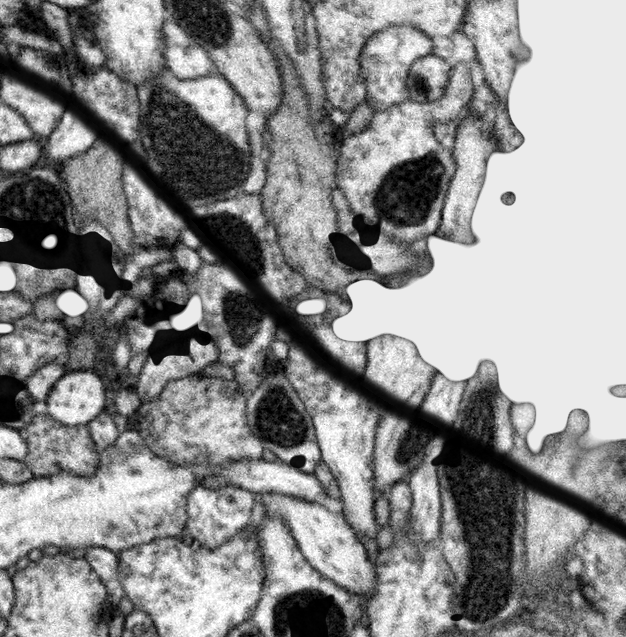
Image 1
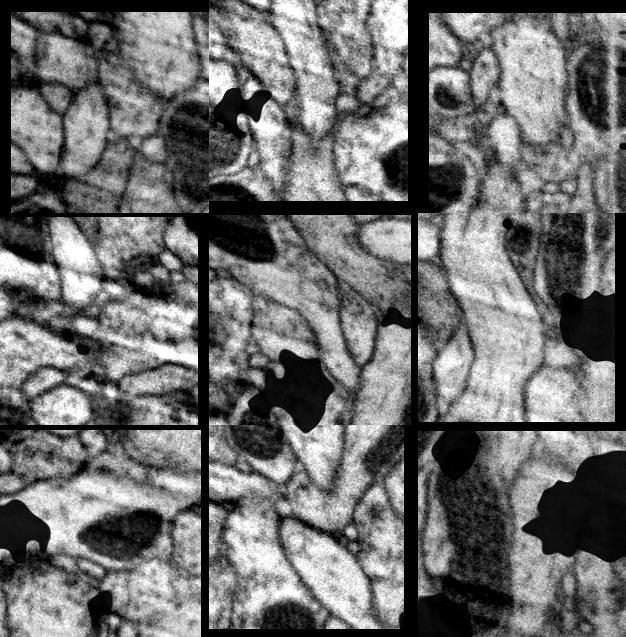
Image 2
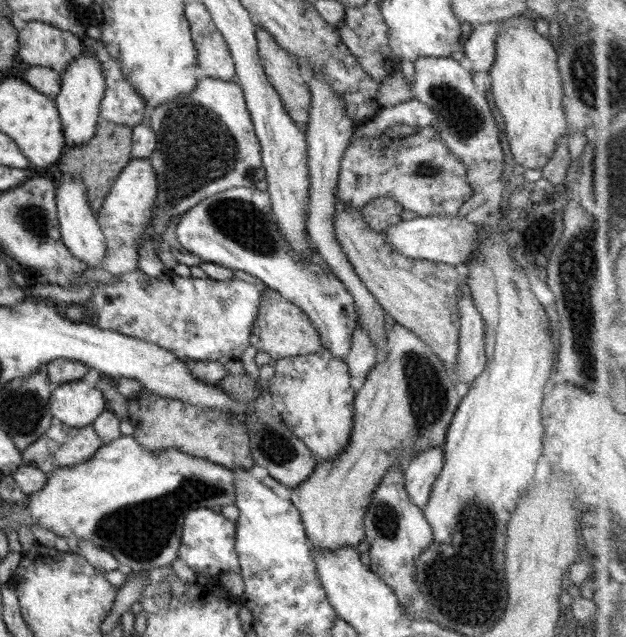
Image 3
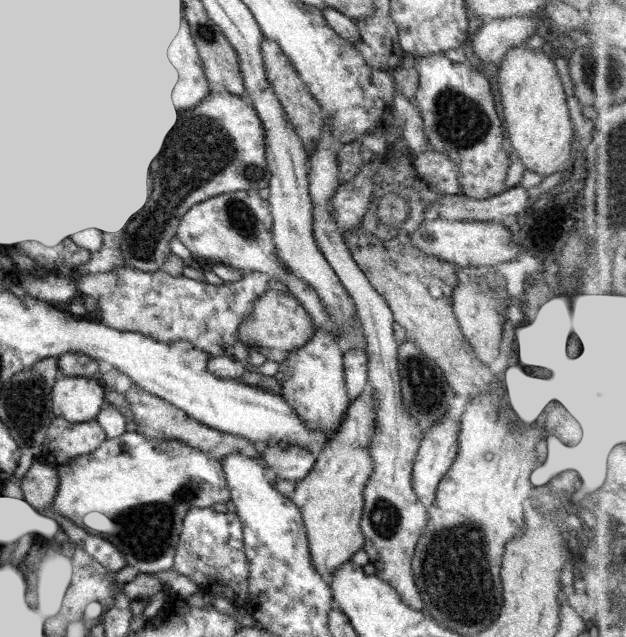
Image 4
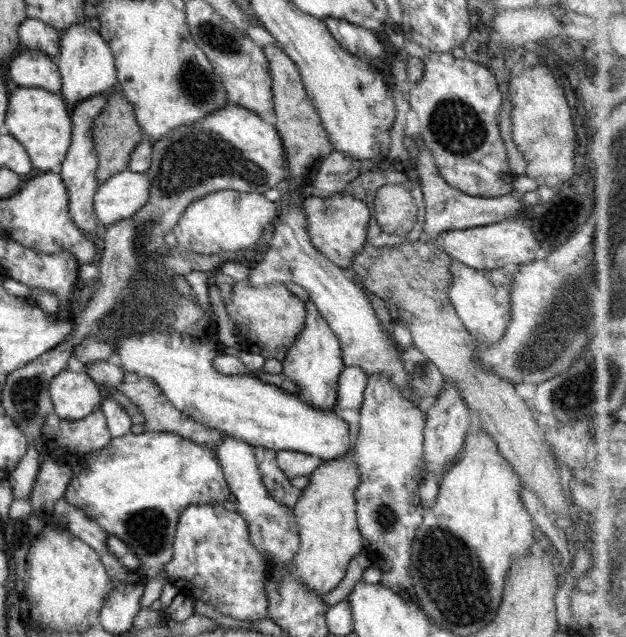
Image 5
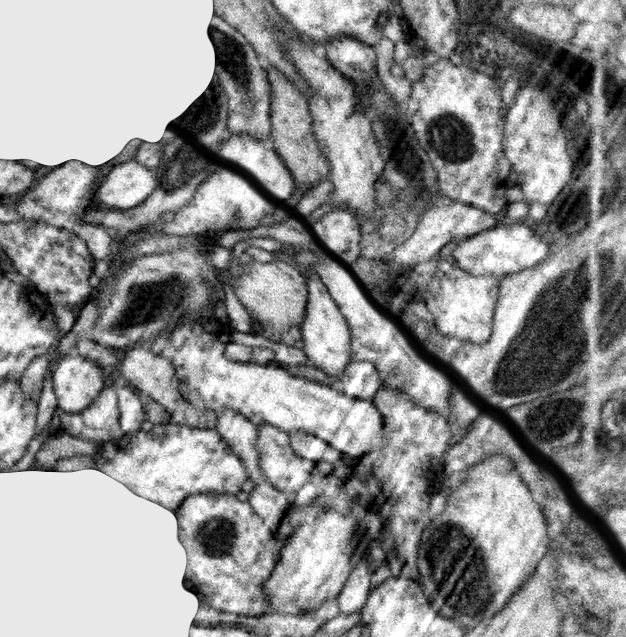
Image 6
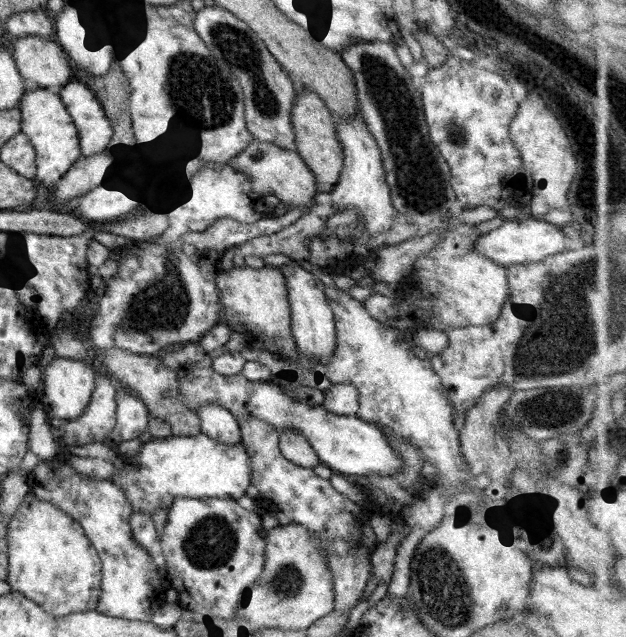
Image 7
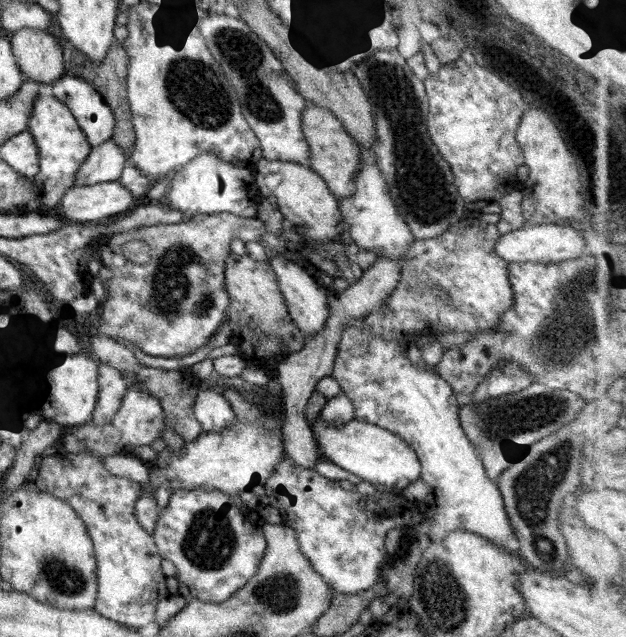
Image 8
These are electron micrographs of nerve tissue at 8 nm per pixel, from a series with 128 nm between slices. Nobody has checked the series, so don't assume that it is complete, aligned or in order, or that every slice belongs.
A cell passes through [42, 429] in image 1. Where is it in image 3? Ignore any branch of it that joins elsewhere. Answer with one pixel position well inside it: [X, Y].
[61, 447]

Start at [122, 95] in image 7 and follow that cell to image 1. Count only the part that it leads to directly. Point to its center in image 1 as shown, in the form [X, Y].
[95, 179]

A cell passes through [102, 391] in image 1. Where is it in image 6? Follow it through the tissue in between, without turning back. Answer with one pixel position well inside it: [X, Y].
[78, 381]

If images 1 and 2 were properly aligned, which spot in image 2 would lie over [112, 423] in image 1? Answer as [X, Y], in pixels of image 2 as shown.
[95, 439]

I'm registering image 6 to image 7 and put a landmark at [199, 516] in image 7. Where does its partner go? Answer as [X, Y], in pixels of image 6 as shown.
[205, 509]

